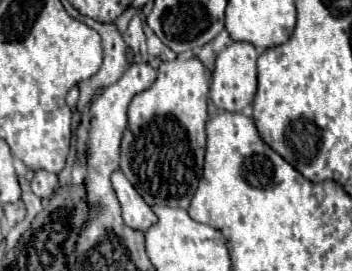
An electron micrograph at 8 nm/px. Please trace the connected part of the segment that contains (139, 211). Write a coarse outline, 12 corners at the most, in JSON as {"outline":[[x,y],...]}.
{"outline":[[123,171],[111,175],[127,225],[147,231],[155,213],[127,181]]}

